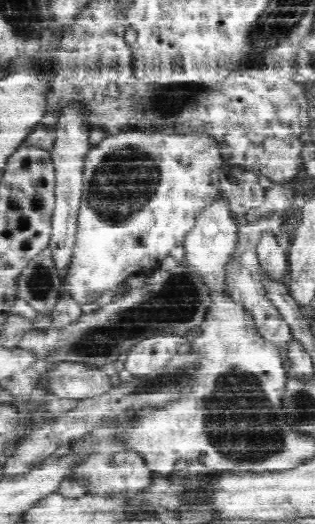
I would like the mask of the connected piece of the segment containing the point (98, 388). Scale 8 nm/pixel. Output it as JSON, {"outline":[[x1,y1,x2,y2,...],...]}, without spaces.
{"outline":[[61,362,61,364,57,366,57,372,53,372,53,374,49,376,49,379,51,379,53,394,72,399,97,396,113,388,111,378,101,367,92,367,91,365,85,364,85,362]]}

